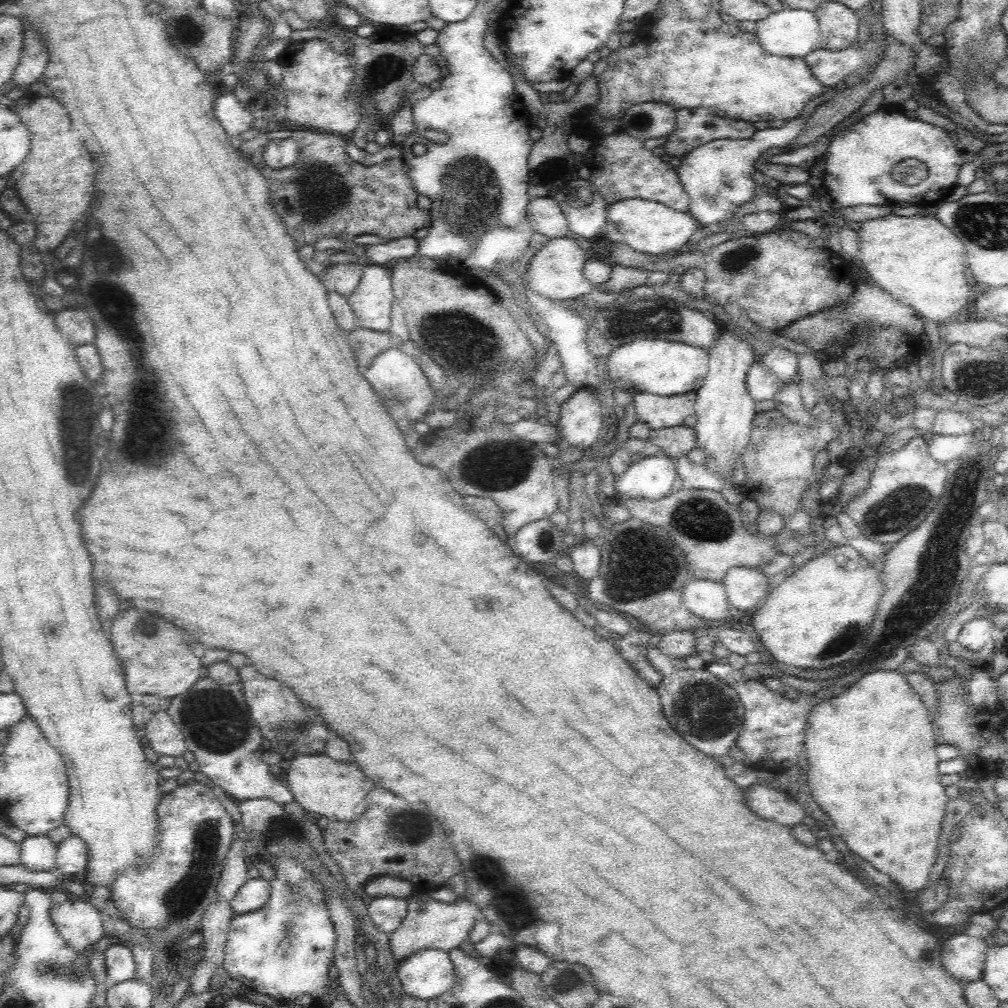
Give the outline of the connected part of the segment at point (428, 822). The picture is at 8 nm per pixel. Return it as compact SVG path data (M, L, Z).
M376 788L367 798L366 812L360 818L351 822L330 820L322 830L327 851L339 864L343 877L340 882L347 891L350 888L352 892L362 892L364 884L376 876L396 876L410 880L418 888L434 890L463 872L449 836L422 802L418 804L418 820L414 820L410 818L414 816L414 806L388 790Z

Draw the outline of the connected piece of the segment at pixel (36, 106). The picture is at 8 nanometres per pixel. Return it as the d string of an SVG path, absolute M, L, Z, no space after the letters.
M34 96L28 106L20 106L20 120L28 126L32 148L22 166L12 170L12 178L16 182L16 190L26 204L26 208L34 214L38 232L46 240L34 240L40 254L51 258L56 248L70 234L72 226L82 218L88 210L94 194L94 166L92 156L86 152L82 140L70 132L70 118L64 106L52 96Z

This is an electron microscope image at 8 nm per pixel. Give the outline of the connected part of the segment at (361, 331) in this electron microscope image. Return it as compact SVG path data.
M358 327L350 332L346 331L346 339L356 355L358 370L362 370L362 376L366 374L370 363L378 354L394 346L388 331L378 332Z

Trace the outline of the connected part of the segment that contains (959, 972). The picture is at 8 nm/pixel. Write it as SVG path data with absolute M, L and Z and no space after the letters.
M956 936L950 938L947 943L940 948L940 957L945 970L952 977L957 978L961 982L970 982L982 978L984 964L992 942L984 942L982 938L968 938L968 936Z

